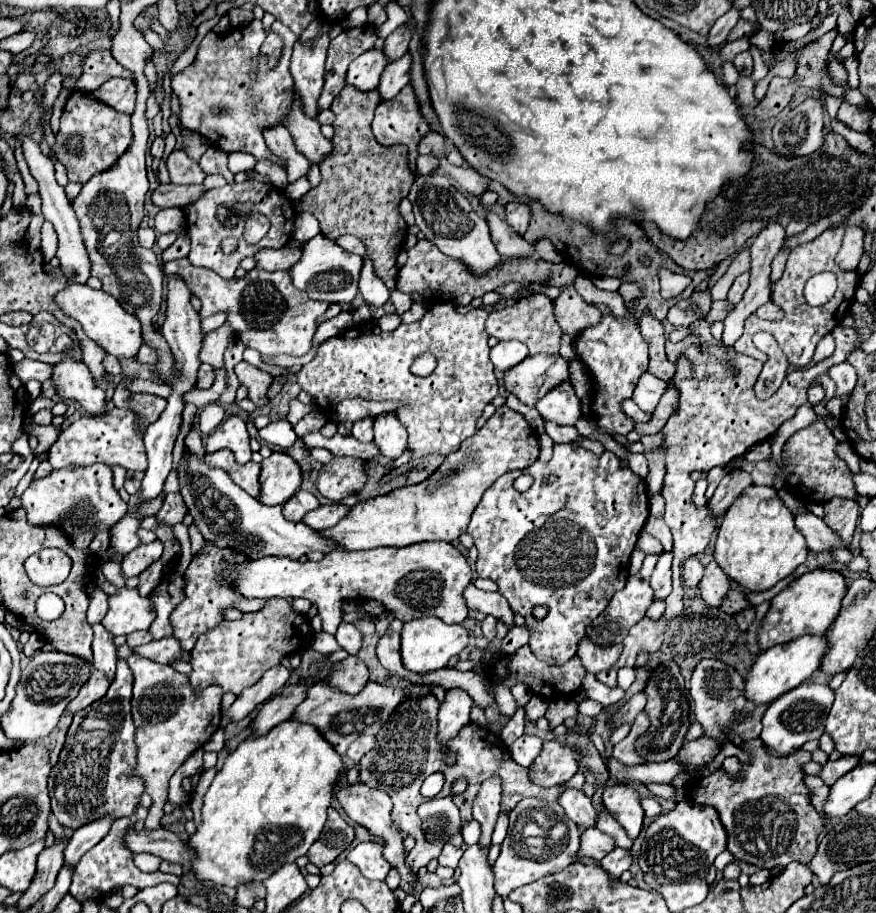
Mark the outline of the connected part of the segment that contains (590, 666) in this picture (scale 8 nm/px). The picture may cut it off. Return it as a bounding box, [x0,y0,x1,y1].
[577,636,623,674]

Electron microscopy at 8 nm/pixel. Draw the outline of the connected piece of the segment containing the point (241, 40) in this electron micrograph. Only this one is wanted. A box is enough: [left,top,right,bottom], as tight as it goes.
[170,20,298,166]

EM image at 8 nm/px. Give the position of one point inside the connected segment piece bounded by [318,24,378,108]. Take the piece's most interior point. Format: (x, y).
(349, 44)

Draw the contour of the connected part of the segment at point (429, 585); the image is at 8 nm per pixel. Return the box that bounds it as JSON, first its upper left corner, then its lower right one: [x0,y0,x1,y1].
[226,542,472,634]

